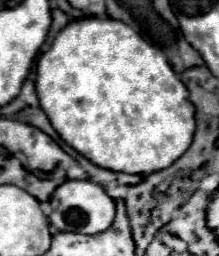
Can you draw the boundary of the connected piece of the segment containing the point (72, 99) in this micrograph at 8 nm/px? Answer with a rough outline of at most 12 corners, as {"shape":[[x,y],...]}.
{"shape":[[83,17],[37,61],[67,145],[149,175],[191,145],[163,51]]}

